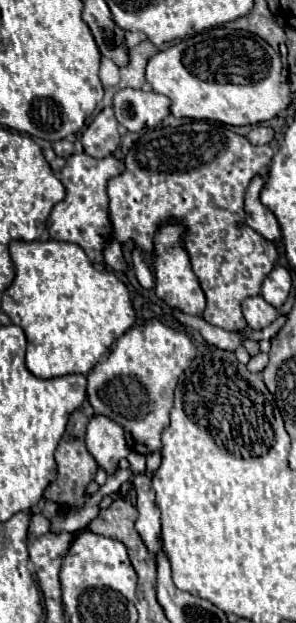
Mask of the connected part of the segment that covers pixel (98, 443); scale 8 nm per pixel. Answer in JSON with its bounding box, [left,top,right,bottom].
[86,415,130,473]

